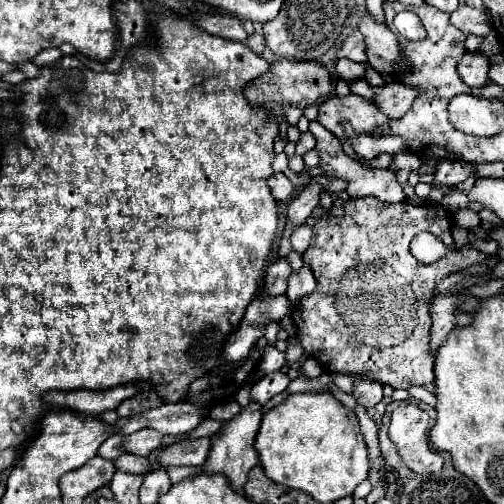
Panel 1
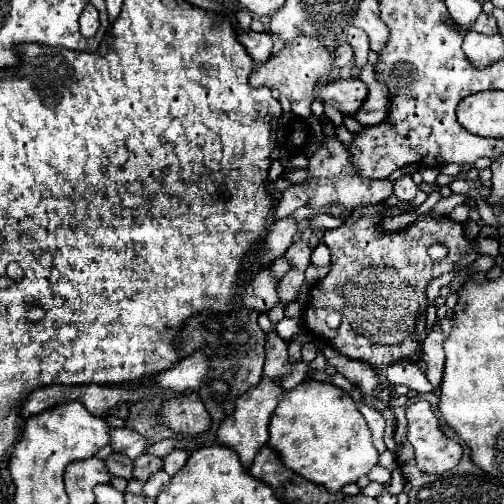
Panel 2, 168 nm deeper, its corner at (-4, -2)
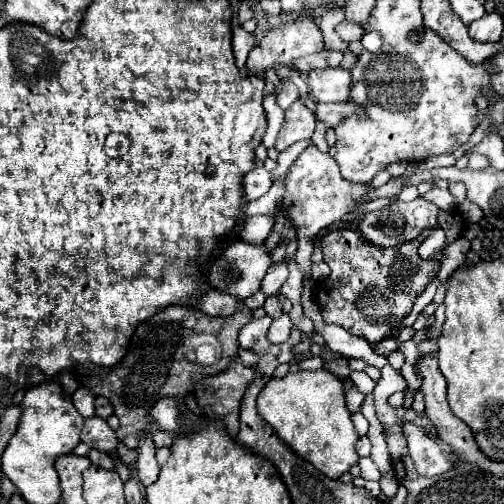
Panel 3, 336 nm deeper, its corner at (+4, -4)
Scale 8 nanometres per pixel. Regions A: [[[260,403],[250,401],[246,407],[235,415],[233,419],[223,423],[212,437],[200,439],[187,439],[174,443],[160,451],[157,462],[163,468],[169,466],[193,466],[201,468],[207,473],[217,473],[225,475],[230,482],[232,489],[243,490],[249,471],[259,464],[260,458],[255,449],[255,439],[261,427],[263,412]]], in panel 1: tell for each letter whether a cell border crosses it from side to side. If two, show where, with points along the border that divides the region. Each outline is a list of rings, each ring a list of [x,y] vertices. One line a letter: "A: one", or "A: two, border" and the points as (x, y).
A: two, border (209, 437), (209, 450), (202, 468)

